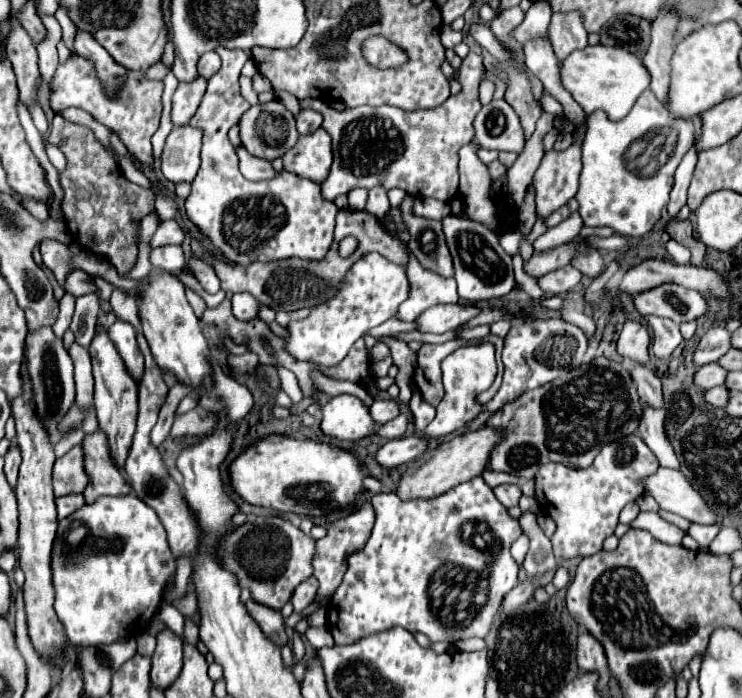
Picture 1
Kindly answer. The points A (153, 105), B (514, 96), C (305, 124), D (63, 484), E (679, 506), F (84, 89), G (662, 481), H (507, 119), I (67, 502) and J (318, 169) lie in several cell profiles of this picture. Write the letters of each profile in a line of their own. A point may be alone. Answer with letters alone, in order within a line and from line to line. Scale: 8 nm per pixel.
A F
B
C
D
E G
H
I
J

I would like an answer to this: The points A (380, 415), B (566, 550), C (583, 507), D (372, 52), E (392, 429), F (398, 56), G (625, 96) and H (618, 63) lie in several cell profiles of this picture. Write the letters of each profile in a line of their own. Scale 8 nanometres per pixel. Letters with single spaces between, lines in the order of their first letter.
A
B C
D F
E
G H

